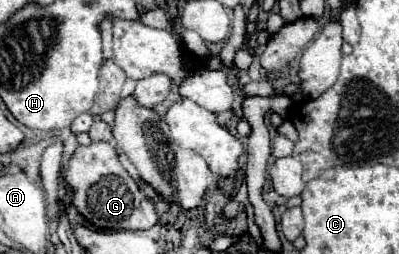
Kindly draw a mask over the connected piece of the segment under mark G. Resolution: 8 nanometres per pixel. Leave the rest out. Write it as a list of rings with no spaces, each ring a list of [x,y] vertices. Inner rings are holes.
[[[93,141],[87,147],[77,145],[75,153],[69,159],[65,181],[67,187],[73,191],[71,205],[97,229],[151,229],[157,223],[153,203],[139,191],[137,183],[123,169],[113,143]]]

